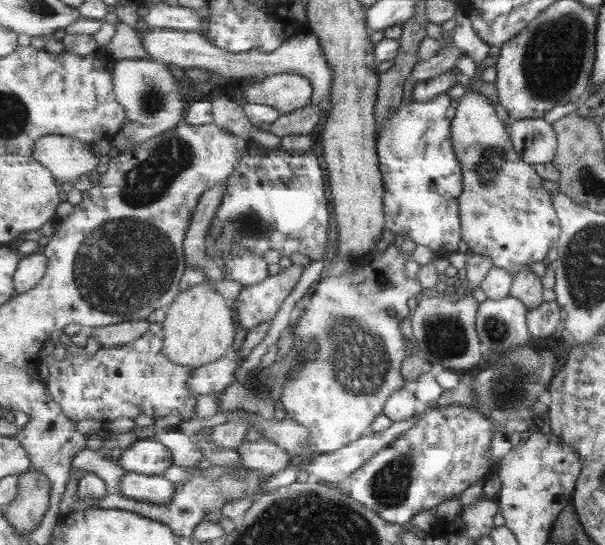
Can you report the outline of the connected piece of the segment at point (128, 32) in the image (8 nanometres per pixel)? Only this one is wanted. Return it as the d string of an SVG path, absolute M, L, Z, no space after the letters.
M117 20L115 27L115 35L101 48L101 55L108 56L114 62L125 59L154 59L148 56L147 49L135 28L121 23L120 20Z

